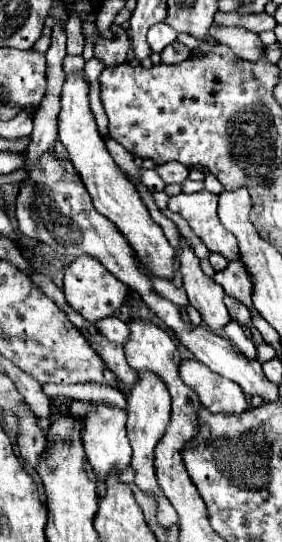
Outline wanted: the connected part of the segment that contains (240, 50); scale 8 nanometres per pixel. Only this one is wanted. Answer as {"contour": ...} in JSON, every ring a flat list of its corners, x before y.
{"contour":[[211,26,211,36,219,40,221,44,227,44,237,56,243,60,261,60,265,46,259,38,259,34,249,32,245,28,227,28,227,26]]}

